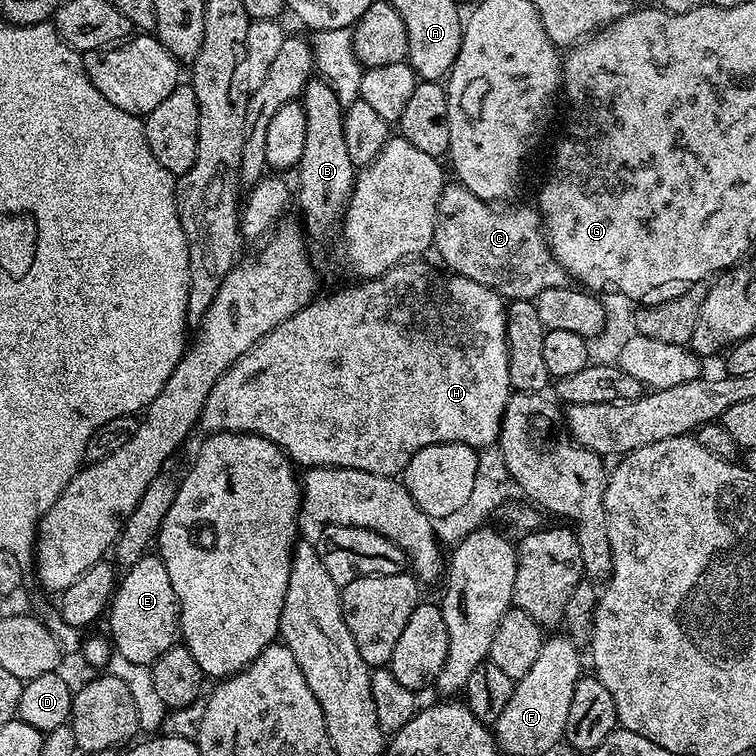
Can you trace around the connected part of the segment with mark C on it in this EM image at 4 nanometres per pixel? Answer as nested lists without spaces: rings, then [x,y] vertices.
[[[458,182],[445,183],[438,198],[432,239],[434,252],[440,255],[439,263],[449,273],[465,276],[474,282],[482,282],[482,286],[490,286],[490,290],[494,290],[508,302],[535,301],[536,296],[542,294],[542,290],[569,287],[568,272],[556,261],[551,248],[548,247],[548,237],[544,234],[539,211],[532,207],[520,208],[517,212],[503,212],[500,208],[503,207],[478,198],[478,194],[470,194],[470,190],[466,190],[466,186]]]

